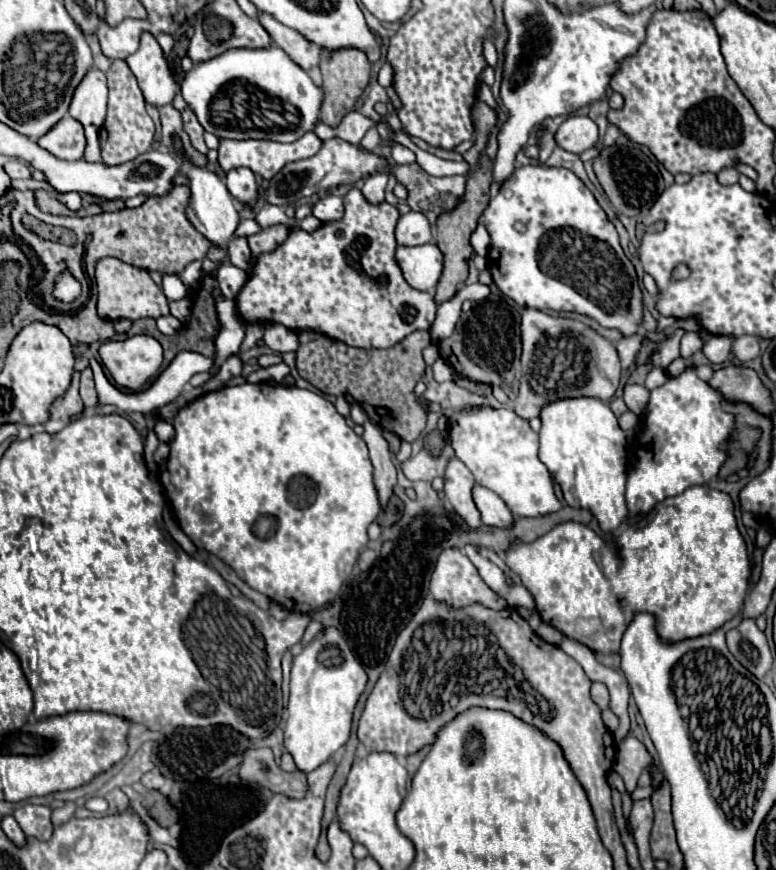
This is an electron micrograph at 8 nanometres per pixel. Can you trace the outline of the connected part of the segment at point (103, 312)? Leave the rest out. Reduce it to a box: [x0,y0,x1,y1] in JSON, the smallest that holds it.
[95,257,169,321]

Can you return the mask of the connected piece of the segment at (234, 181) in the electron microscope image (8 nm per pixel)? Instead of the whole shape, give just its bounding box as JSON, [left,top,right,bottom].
[225,167,257,207]

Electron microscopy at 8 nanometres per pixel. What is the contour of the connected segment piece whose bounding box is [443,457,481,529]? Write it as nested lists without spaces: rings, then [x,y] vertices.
[[[457,457],[449,459],[445,469],[445,487],[443,487],[445,497],[449,499],[453,509],[467,521],[467,525],[475,529],[481,525],[481,517],[471,497],[473,485],[475,485],[473,473],[465,467],[465,463],[459,461]]]

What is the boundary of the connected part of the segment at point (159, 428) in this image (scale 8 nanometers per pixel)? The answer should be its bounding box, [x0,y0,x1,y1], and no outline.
[155,421,173,443]

